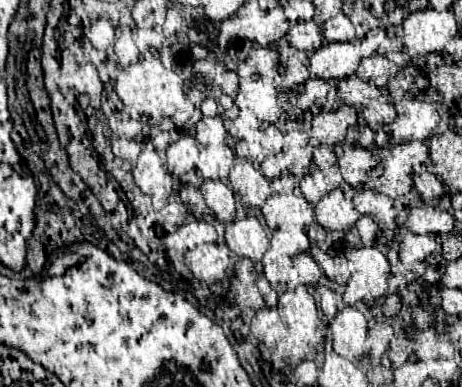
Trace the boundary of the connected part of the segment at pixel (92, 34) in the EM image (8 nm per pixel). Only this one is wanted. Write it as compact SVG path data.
M107 18L98 19L91 25L86 33L86 37L97 50L102 51L102 47L107 47L107 41L109 39L110 45L113 45L115 42L114 25Z

